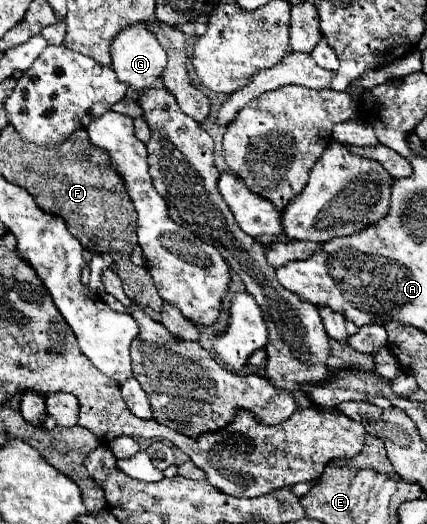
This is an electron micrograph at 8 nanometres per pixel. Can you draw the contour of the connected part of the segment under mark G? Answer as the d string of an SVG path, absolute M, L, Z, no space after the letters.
M131 24L131 26L123 28L111 44L111 58L113 58L111 68L115 70L117 78L123 84L127 84L129 88L133 88L135 92L149 90L153 86L153 82L161 76L161 72L167 64L167 52L161 48L161 44L153 36L153 32L149 32L145 28L145 24Z

